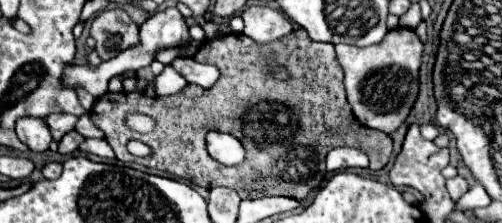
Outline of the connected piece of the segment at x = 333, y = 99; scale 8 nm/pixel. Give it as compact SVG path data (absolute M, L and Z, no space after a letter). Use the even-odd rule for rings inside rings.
M304 28L292 30L288 36L276 40L274 44L270 42L270 58L274 58L278 64L286 66L290 72L290 82L278 82L274 80L268 70L260 64L260 46L250 40L244 34L228 34L216 40L206 40L194 58L198 62L214 64L220 70L220 82L212 86L212 90L204 90L202 86L192 86L188 84L182 92L176 96L164 96L164 98L148 98L140 92L122 92L122 94L106 94L96 100L92 106L92 120L94 124L106 134L106 142L112 146L116 158L120 162L140 162L142 166L148 168L158 168L164 172L170 172L178 178L190 180L196 186L204 188L214 188L214 186L226 186L234 188L240 198L262 198L262 196L290 196L296 200L304 200L310 190L318 188L322 178L324 178L324 158L326 154L336 148L336 146L352 146L360 148L368 154L370 158L370 168L380 170L388 164L390 154L392 154L392 138L380 130L372 130L368 126L362 126L346 100L344 92L344 70L336 62L334 54L334 44L324 44L324 42L312 42L306 34ZM128 112L142 112L152 116L158 126L150 134L136 134L128 128L124 128L124 116ZM210 130L216 132L226 132L232 134L242 142L246 148L246 162L240 166L224 166L220 162L214 162L214 158L208 156L206 150L206 134ZM128 140L140 140L152 148L152 154L146 158L132 156L126 150Z

